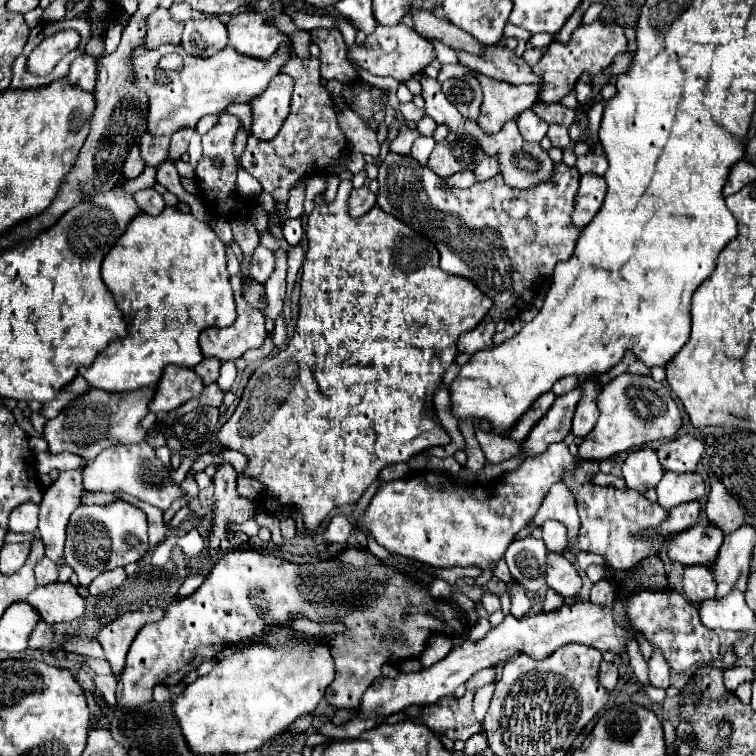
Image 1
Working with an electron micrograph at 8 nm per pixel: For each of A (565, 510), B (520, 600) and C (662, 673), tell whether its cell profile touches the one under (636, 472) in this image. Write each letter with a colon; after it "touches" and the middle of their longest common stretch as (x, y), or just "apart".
A: apart
B: apart
C: apart

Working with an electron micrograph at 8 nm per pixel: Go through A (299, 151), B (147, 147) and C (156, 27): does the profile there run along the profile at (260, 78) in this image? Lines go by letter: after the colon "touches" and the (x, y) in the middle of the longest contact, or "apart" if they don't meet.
A: touches (286, 62)
B: touches (158, 135)
C: touches (160, 46)

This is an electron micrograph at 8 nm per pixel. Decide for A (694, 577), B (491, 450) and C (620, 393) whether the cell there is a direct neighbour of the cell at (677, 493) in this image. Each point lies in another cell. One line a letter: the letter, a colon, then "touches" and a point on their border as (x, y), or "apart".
A: apart
B: apart
C: apart

